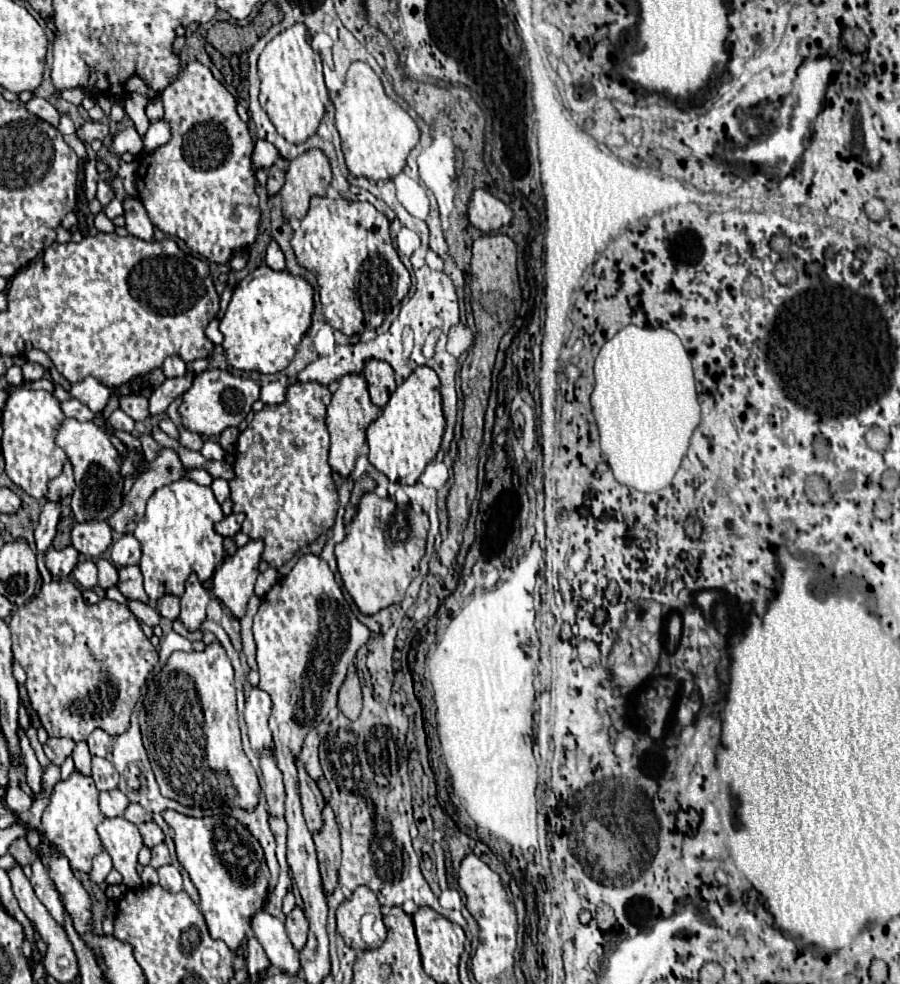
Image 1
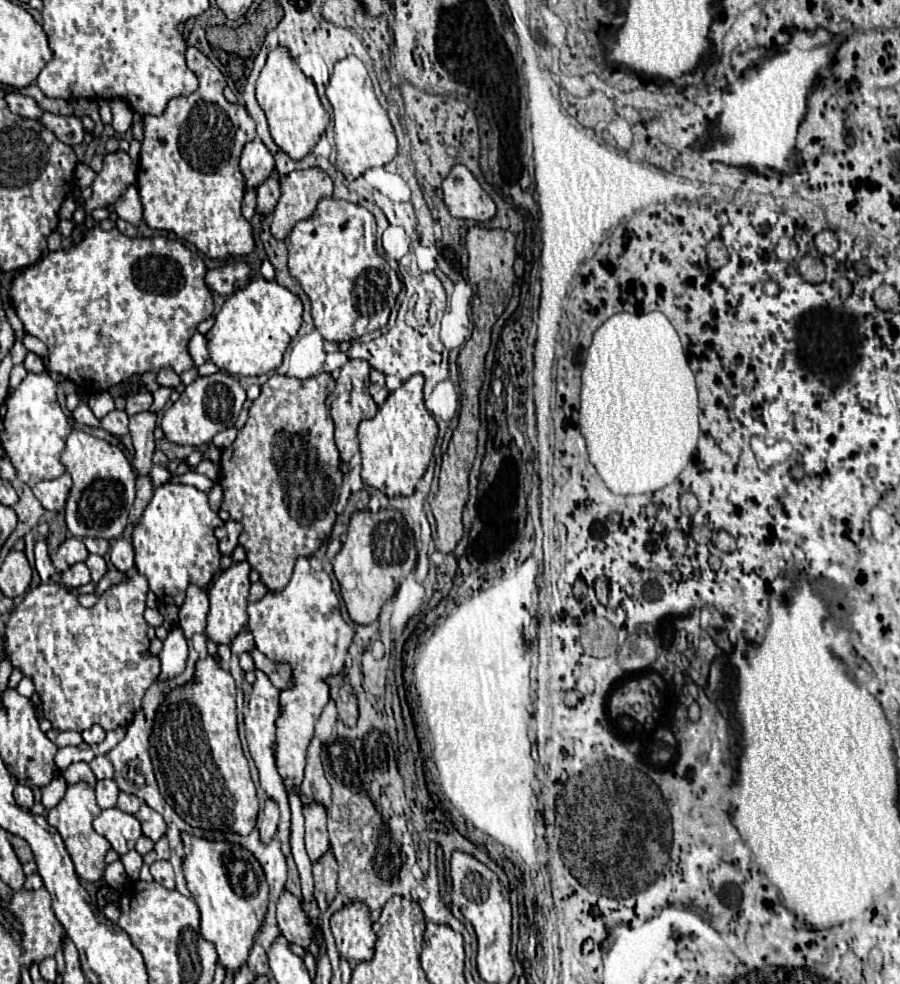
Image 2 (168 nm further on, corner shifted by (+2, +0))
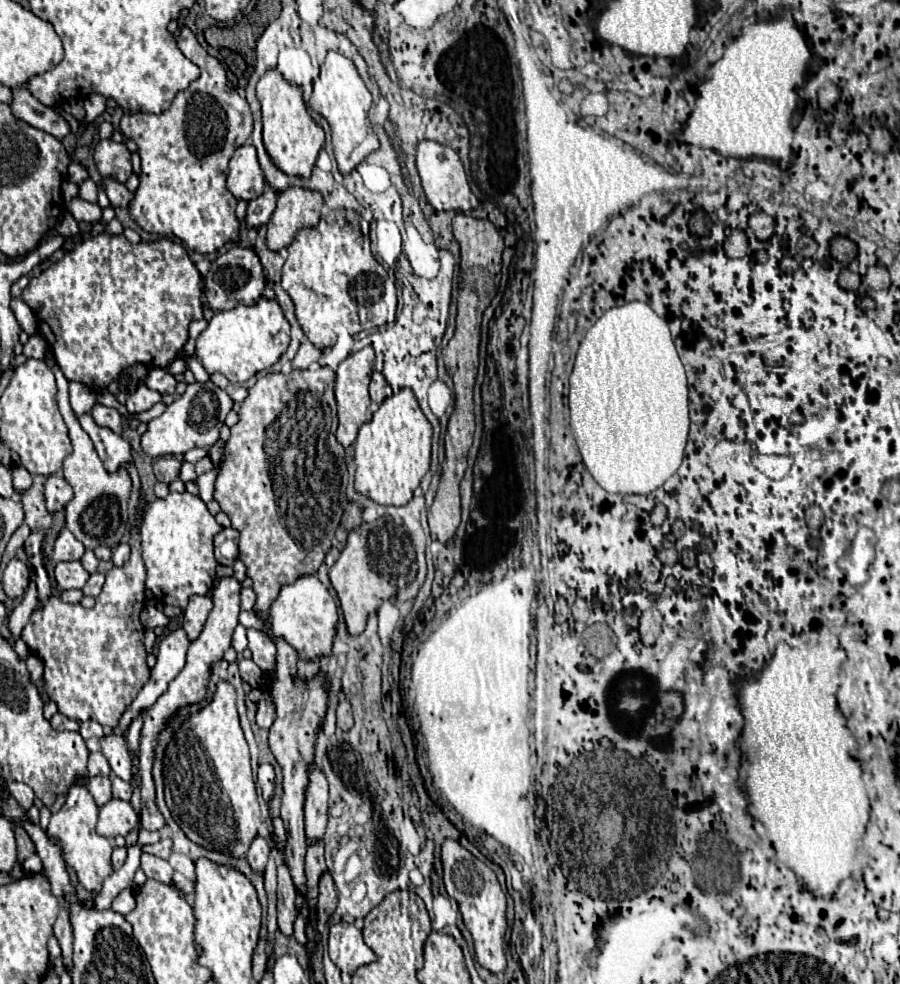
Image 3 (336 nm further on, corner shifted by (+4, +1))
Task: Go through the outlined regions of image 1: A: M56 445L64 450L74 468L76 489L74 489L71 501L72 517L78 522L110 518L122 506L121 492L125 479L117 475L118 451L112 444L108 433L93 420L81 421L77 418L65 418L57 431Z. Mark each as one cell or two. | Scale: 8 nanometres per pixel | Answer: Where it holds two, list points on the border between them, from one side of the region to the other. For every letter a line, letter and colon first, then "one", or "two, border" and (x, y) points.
A: one

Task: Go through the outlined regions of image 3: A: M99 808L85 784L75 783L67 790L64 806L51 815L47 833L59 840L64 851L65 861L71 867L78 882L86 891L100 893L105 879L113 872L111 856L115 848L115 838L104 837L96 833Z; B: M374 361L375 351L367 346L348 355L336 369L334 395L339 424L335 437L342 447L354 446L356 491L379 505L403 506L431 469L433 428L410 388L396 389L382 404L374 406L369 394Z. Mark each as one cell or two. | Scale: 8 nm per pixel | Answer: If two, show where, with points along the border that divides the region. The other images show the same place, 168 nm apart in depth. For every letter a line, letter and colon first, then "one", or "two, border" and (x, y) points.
A: one
B: two, border (375, 407), (371, 418), (357, 430), (353, 444)

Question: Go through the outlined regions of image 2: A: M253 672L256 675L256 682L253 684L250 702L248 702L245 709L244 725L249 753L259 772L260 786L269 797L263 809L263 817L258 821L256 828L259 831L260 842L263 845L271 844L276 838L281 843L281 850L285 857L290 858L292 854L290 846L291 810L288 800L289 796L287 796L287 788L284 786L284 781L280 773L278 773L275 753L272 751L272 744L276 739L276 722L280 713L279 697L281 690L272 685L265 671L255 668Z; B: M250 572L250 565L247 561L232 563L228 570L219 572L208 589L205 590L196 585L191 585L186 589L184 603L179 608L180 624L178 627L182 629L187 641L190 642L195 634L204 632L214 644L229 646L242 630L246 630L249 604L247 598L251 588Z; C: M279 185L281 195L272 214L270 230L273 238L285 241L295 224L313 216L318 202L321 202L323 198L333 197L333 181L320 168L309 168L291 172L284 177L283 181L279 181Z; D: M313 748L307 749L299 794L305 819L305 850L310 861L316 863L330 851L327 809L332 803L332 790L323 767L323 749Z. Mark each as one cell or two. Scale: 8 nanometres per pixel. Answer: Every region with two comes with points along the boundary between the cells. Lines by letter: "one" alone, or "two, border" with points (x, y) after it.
A: two, border (269, 799), (279, 809), (276, 837)
B: two, border (206, 590), (209, 609), (204, 631)
C: one
D: two, border (303, 806), (315, 801), (327, 808)

